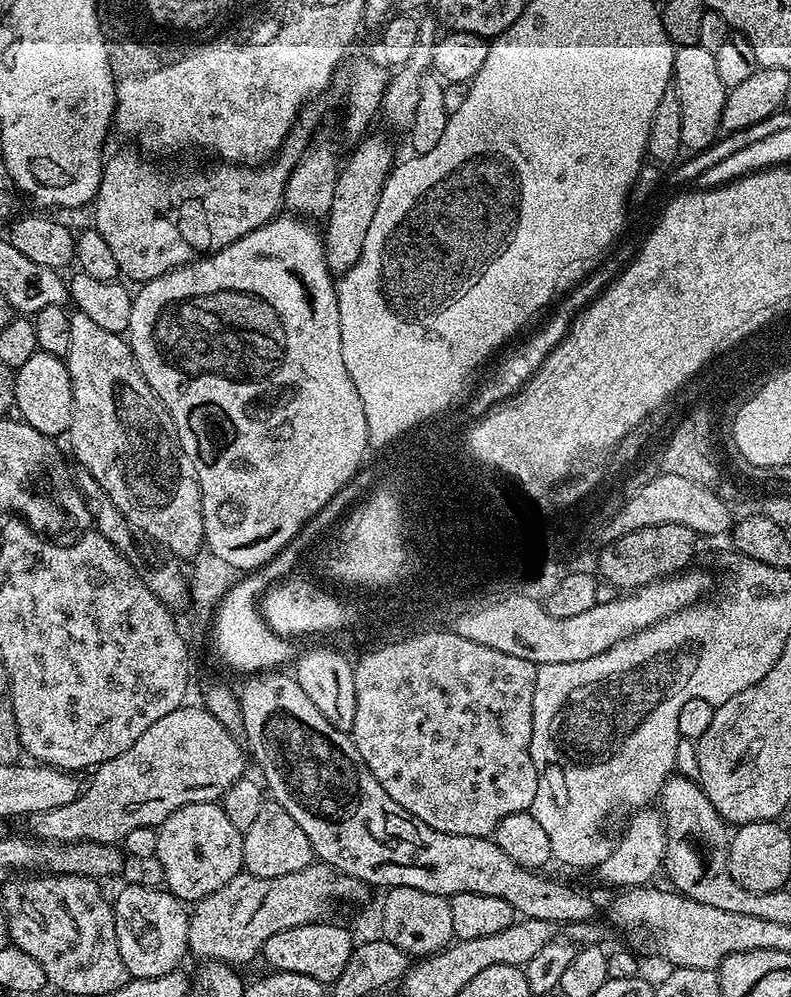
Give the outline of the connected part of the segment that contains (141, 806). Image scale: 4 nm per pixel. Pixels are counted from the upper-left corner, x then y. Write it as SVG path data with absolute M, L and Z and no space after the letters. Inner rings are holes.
M181 706L170 710L170 714L158 718L158 722L154 722L154 726L150 726L150 730L146 730L146 734L142 734L142 738L138 738L138 742L134 742L134 746L130 746L130 750L122 750L122 754L118 754L118 758L110 758L106 762L99 764L93 771L96 773L93 774L92 781L83 785L80 796L74 798L74 802L70 802L70 806L58 806L54 810L42 810L41 812L36 812L33 816L27 817L26 824L28 824L29 828L27 828L27 831L35 839L49 844L73 844L79 840L85 840L86 842L98 842L99 844L119 845L126 838L126 834L130 834L130 830L138 830L139 828L159 829L160 825L166 822L166 818L170 814L174 814L182 806L211 804L219 801L224 792L230 790L230 786L234 781L241 779L245 775L244 756L246 760L246 752L242 747L241 741L230 738L230 730L226 730L226 726L222 726L222 722L218 722L218 718L214 718L214 714L210 714L203 706L188 707Z

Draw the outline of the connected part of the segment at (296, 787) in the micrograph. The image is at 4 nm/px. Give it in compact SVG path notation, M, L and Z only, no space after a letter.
M267 670L256 675L249 675L243 682L245 684L238 688L238 695L240 698L240 709L242 710L242 722L246 730L247 751L250 753L251 759L253 756L256 759L257 766L264 771L262 780L270 793L271 799L276 800L278 806L282 806L282 810L286 810L286 814L290 814L290 818L294 818L294 822L298 822L298 826L302 826L302 831L306 833L306 838L310 838L310 846L315 859L319 863L329 864L343 876L353 876L366 885L375 886L377 884L381 890L410 886L414 890L426 890L426 894L438 894L439 896L449 898L458 894L466 894L467 892L502 898L502 902L510 902L512 909L523 919L550 922L554 926L560 926L560 924L561 926L582 924L593 919L592 915L596 912L596 904L586 893L579 892L578 889L571 888L570 885L563 884L560 880L551 880L548 876L540 876L544 874L541 874L539 871L518 866L518 862L514 862L514 858L507 856L496 845L495 839L486 836L455 836L454 834L439 832L430 826L426 826L426 822L414 818L414 814L402 810L402 806L398 806L398 802L394 802L394 798L390 798L390 794L386 794L386 790L382 790L378 778L374 778L374 774L370 774L366 762L362 762L362 754L358 754L358 750L354 746L351 735L338 730L334 726L330 726L330 722L326 722L326 718L322 718L322 710L318 710L318 706L314 706L314 702L310 702L310 698L306 698L306 693L302 691L302 686L298 686L295 675L288 674L288 676L283 676L280 672Z

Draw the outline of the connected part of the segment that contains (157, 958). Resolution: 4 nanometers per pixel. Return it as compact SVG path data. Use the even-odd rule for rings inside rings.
M128 884L114 896L112 913L116 919L116 937L118 938L118 954L122 954L122 962L126 962L129 977L134 980L153 980L177 971L181 967L188 951L188 917L189 909L185 901L179 900L173 892L163 887L151 888L148 884Z

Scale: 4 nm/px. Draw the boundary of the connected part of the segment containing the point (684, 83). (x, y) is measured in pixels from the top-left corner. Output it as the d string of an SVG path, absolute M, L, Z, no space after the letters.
M679 46L672 63L671 87L678 94L678 106L682 106L682 145L689 153L701 152L716 143L721 135L722 110L726 106L728 89L722 86L718 75L716 53L703 46Z

